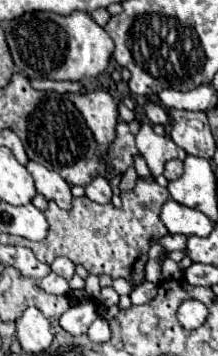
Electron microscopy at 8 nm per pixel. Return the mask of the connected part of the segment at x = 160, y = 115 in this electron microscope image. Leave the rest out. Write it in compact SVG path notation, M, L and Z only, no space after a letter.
M147 103L147 107L145 107L145 113L147 113L147 117L149 117L149 121L153 123L153 125L167 125L167 121L169 121L169 115L167 115L167 111L159 105L159 103Z

